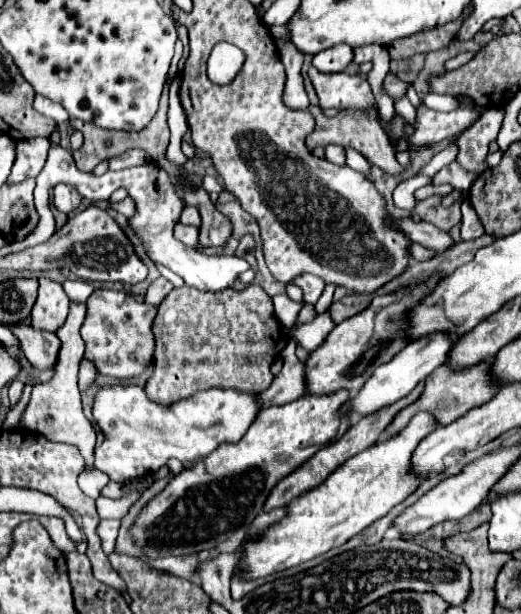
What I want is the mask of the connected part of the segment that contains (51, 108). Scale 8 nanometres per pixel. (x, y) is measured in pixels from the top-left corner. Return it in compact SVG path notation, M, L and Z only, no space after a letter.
M37 94L33 106L35 106L35 110L37 110L39 114L43 114L43 116L47 116L47 118L53 118L57 124L63 124L63 122L69 120L69 114L63 110L63 106L51 102L51 100L45 98L45 96L39 96L39 94Z

